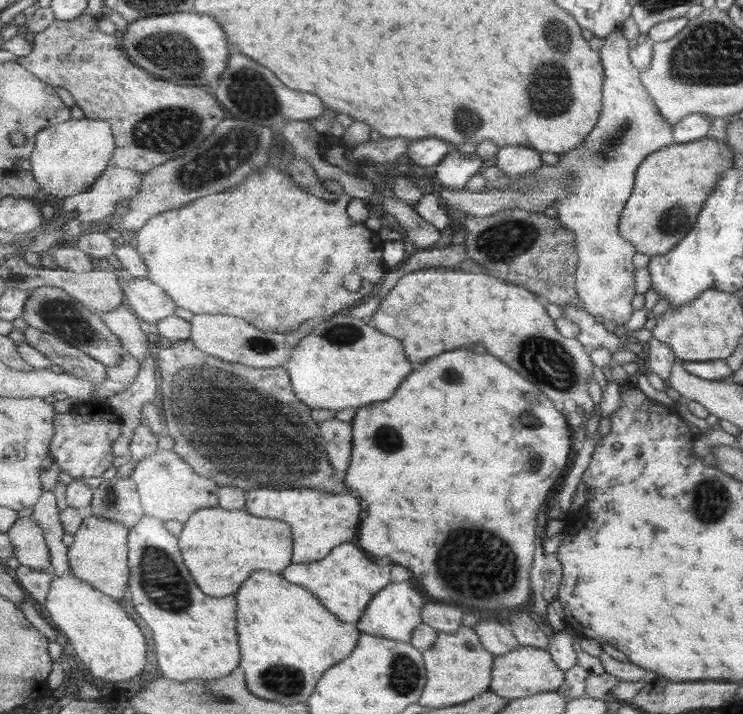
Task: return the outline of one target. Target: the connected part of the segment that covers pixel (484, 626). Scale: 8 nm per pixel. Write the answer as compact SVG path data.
M495 620L493 622L480 622L475 627L475 631L481 637L483 647L494 655L505 654L521 646L510 628Z

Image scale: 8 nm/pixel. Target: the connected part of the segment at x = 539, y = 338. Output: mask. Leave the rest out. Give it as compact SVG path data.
M427 268L405 274L397 288L381 302L381 308L372 316L372 323L377 324L383 334L391 334L407 346L407 358L411 362L427 362L433 356L439 356L457 348L471 348L473 344L483 344L491 354L503 358L509 366L515 366L519 374L531 378L543 390L546 396L559 407L570 400L590 416L594 407L587 390L588 378L591 376L591 361L585 347L577 338L567 338L549 316L545 309L545 301L533 291L521 285L509 283L507 280L488 275L485 272L473 274L463 270L447 270L447 268Z

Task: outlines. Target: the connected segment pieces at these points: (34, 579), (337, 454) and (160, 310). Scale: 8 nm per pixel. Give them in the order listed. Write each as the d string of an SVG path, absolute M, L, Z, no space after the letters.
M14 564L16 576L19 584L29 594L30 599L40 607L45 607L48 592L50 591L53 579L56 577L54 572L41 572L34 568Z
M335 417L319 423L322 435L327 439L327 454L330 454L335 470L341 472L340 474L346 474L350 468L354 448L353 423L337 420Z
M132 278L124 287L127 306L144 322L157 324L175 314L176 302L148 278Z

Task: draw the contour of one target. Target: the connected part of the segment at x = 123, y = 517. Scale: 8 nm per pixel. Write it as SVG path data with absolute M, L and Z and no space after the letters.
M119 474L103 480L94 488L92 506L87 513L123 523L129 530L134 529L145 515L138 484L131 476L122 478Z

